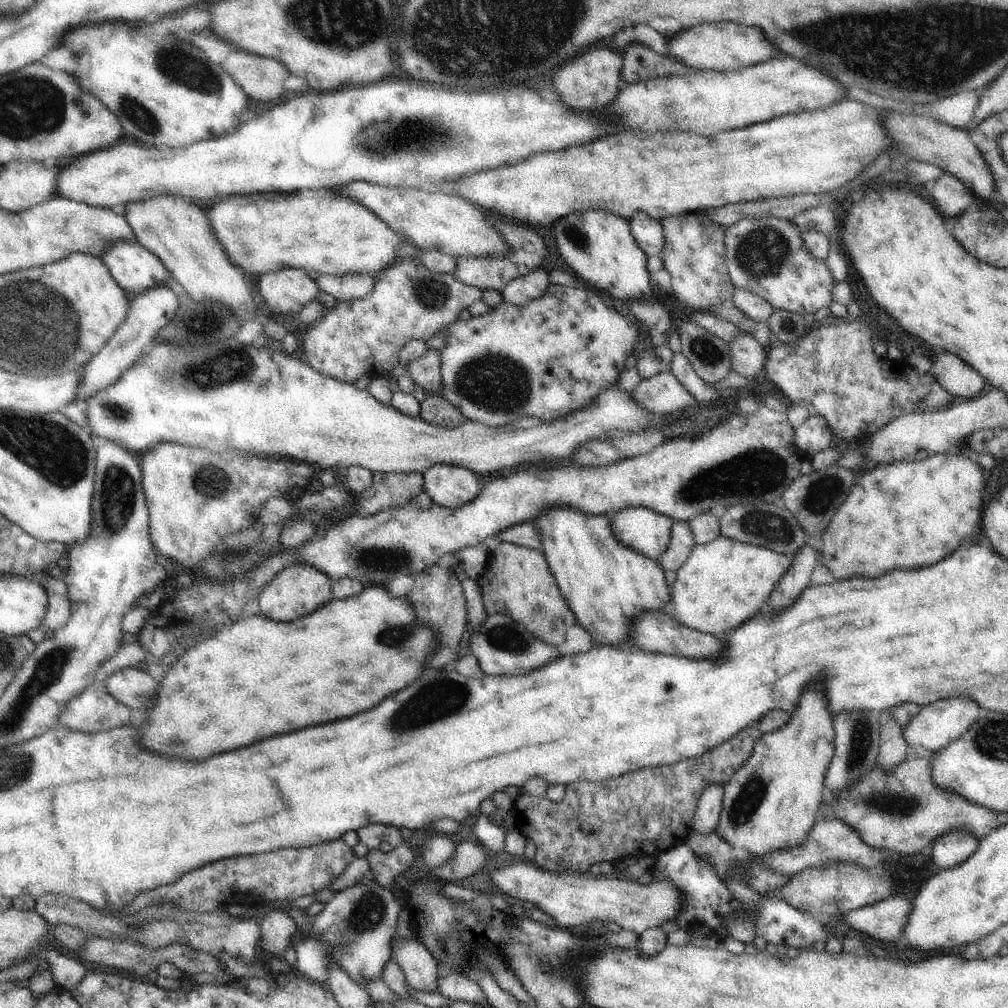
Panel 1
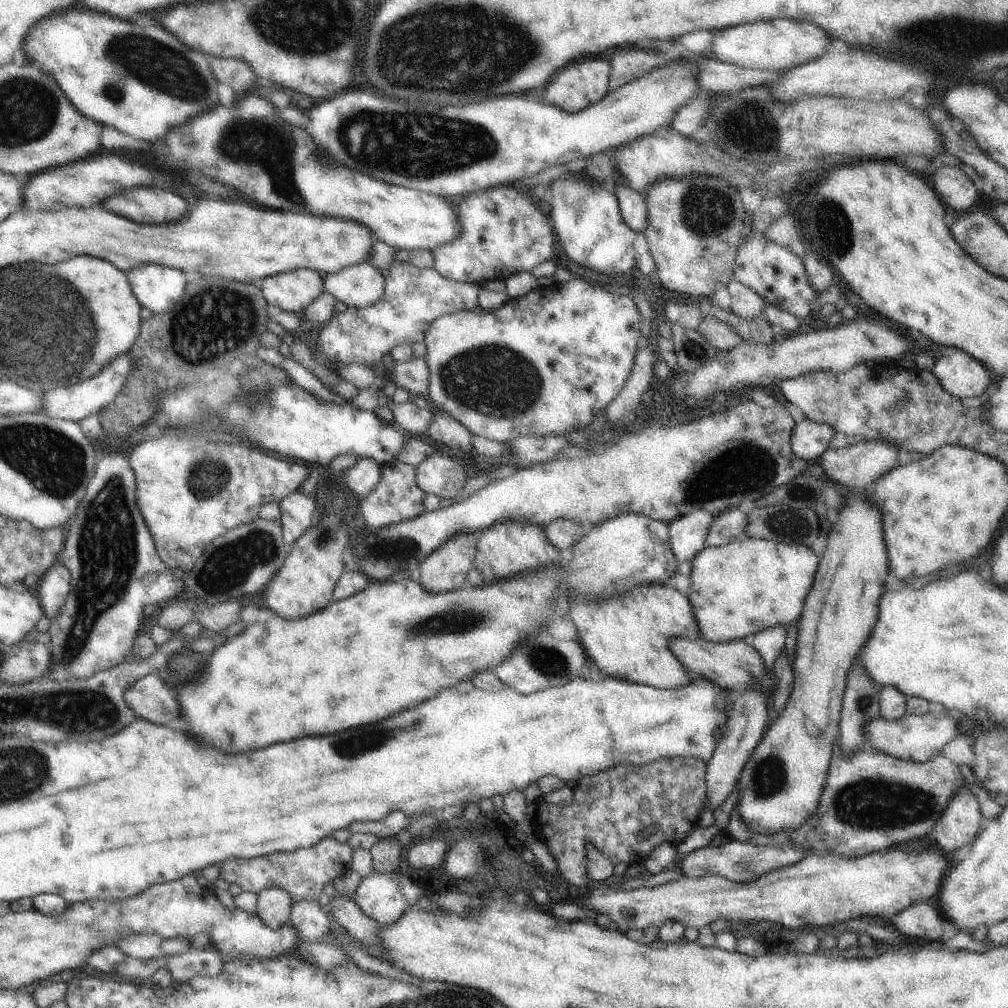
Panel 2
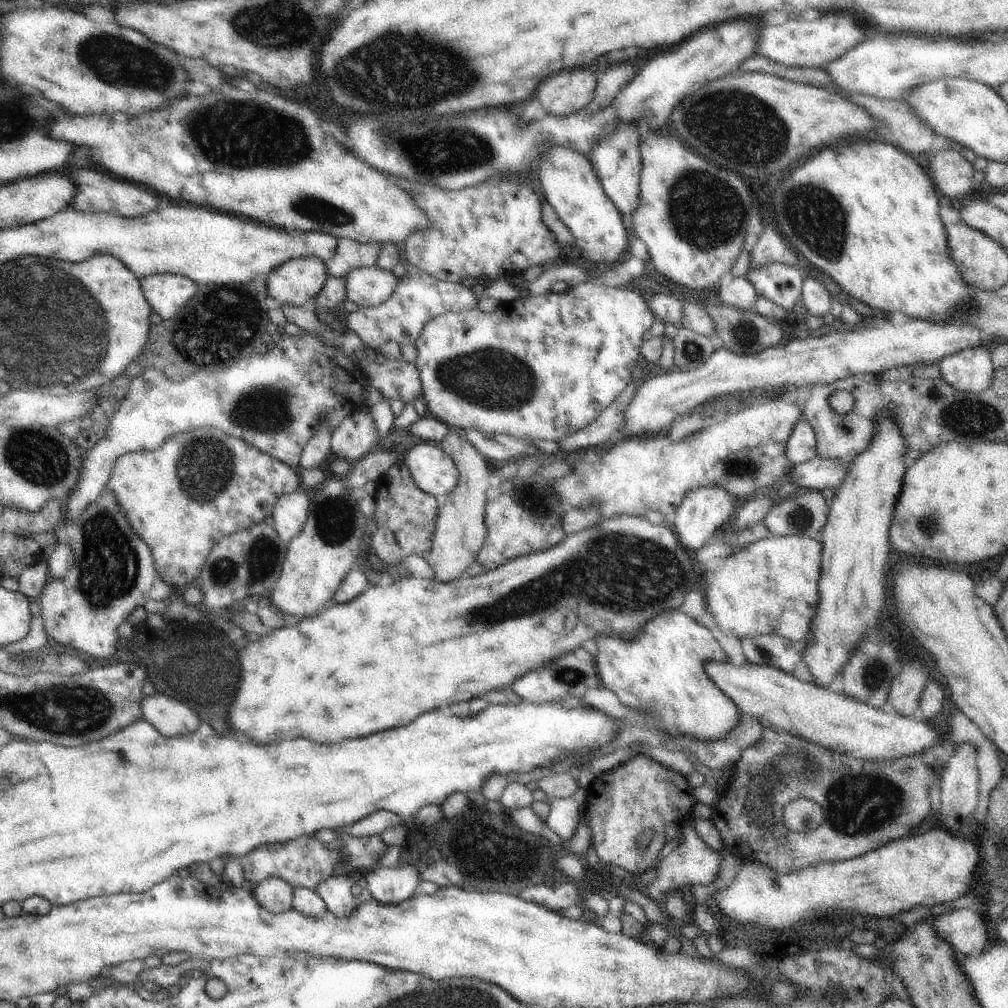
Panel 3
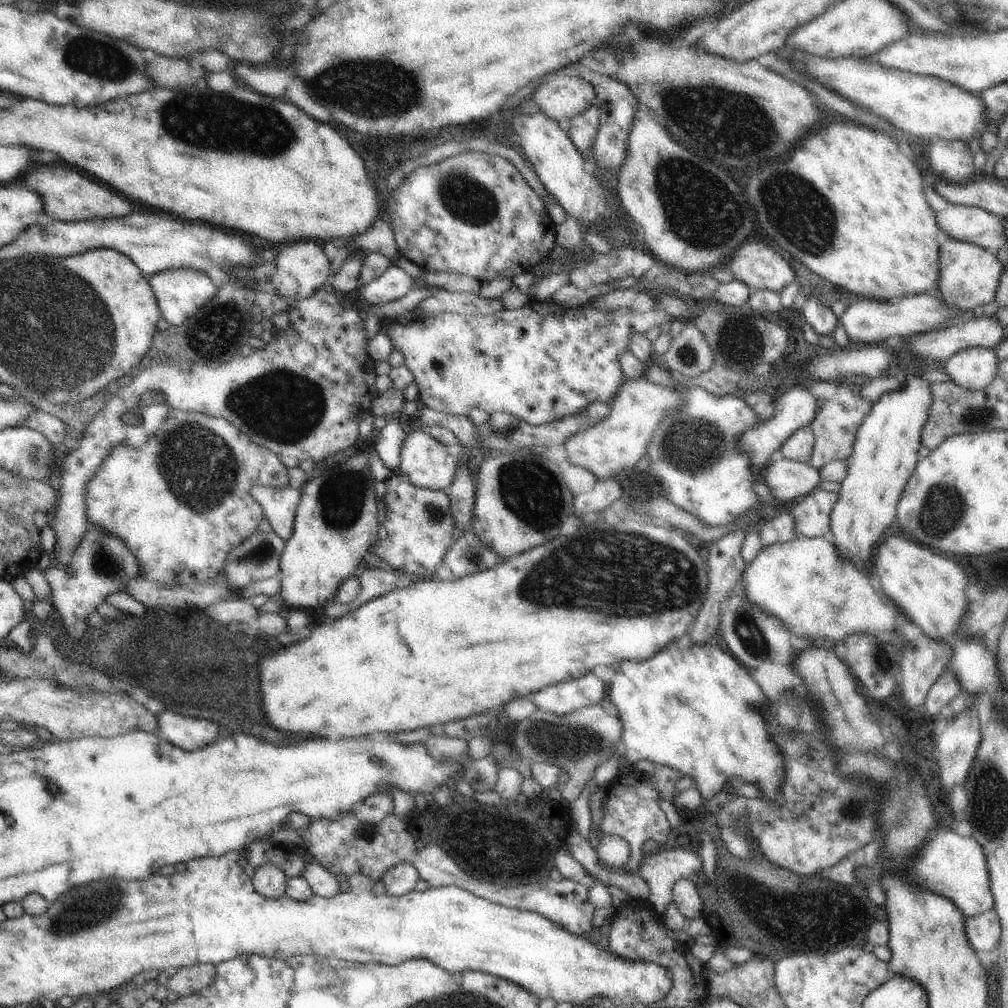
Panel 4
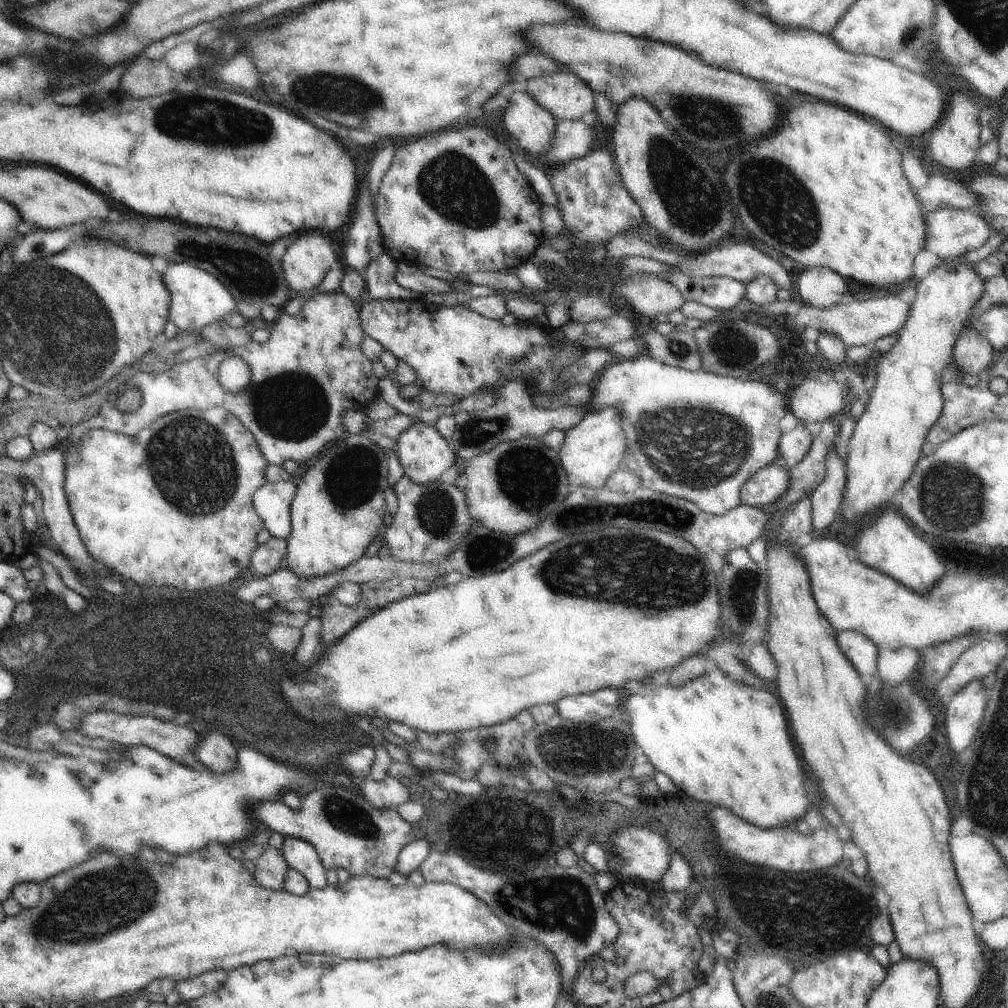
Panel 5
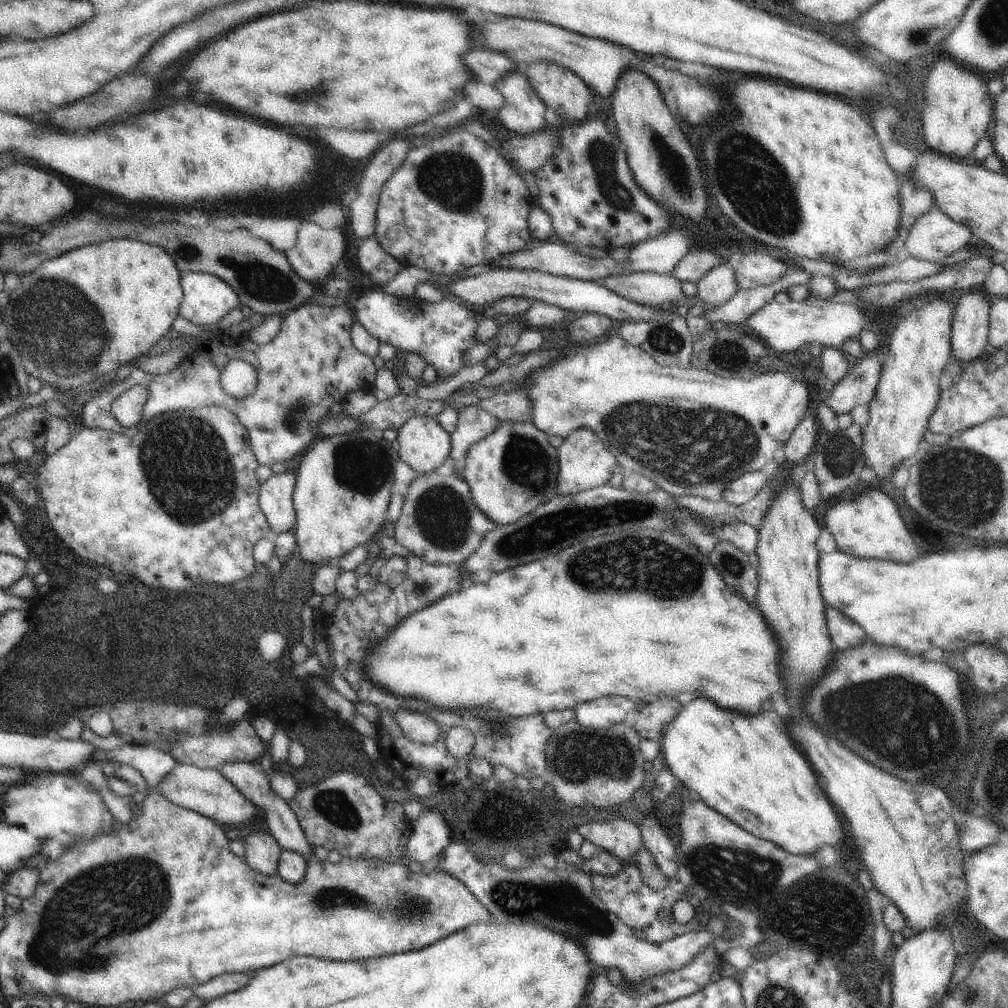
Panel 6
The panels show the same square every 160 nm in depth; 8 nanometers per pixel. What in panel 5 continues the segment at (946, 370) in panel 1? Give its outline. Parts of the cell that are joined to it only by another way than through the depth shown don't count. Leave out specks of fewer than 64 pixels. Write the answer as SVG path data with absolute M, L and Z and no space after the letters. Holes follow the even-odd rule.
M966 324L955 342L953 359L962 375L983 377L994 364L994 352L989 340Z

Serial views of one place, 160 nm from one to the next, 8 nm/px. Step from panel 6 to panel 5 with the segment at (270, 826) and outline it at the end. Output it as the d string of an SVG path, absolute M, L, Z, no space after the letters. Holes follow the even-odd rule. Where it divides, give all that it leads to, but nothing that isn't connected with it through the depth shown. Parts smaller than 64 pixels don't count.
M218 731L199 734L198 754L196 758L212 768L214 772L232 772L236 768L236 748L228 738ZM285 836L280 851L289 866L306 877L310 887L319 889L326 886L325 866L322 864L316 848L308 841Z

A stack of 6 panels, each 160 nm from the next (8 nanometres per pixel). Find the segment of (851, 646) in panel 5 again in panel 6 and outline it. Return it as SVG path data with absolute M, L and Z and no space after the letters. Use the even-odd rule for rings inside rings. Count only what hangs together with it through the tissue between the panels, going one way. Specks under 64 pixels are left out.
M827 606L825 615L832 642L838 650L846 650L848 646L856 646L864 640L864 630L842 612Z

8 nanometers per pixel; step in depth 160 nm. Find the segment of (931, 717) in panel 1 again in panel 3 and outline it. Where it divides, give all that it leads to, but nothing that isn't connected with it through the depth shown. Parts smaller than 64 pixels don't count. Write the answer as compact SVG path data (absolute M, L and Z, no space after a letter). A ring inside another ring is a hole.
M730 660L710 661L705 664L705 669L739 710L760 720L761 726L774 730L784 726L784 733L810 738L811 742L857 759L885 761L922 752L927 754L938 738L934 724L929 726L916 716L903 717L888 708L871 707L846 694L840 696L830 688L804 684L792 674L776 670L772 664L748 662L741 668Z

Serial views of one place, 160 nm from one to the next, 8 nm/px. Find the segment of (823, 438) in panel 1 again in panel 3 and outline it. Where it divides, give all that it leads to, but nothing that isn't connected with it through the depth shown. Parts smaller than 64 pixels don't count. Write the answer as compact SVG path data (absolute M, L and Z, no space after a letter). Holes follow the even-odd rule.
M804 418L794 427L787 440L786 456L790 462L803 463L817 456L817 438L812 425Z

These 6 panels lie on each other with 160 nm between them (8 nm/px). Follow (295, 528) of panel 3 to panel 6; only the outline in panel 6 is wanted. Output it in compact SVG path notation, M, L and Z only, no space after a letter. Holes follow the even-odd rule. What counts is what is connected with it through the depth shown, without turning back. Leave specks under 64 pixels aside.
M292 472L273 474L261 484L259 503L271 526L272 537L284 534L297 523L293 505L295 475Z

